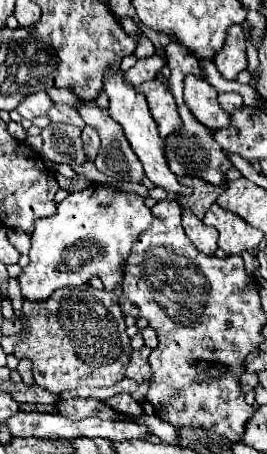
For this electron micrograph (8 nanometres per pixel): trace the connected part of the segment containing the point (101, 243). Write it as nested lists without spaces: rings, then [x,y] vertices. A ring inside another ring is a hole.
[[[91,185],[79,193],[67,195],[59,205],[57,213],[51,217],[43,217],[35,221],[35,231],[31,233],[31,251],[29,251],[29,265],[23,267],[21,275],[17,277],[23,299],[39,303],[51,297],[53,291],[67,287],[67,285],[83,285],[89,281],[91,275],[99,275],[105,289],[113,289],[121,283],[121,261],[129,255],[131,245],[135,239],[151,225],[151,211],[145,207],[143,197],[135,193],[125,193],[119,189],[111,189],[105,185]]]

